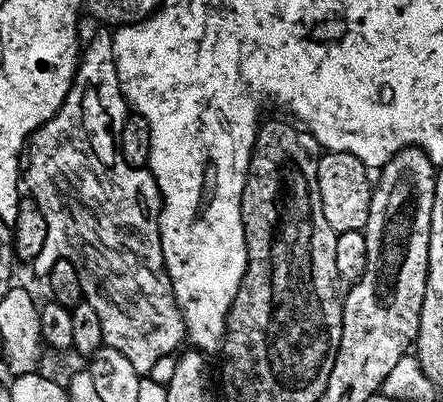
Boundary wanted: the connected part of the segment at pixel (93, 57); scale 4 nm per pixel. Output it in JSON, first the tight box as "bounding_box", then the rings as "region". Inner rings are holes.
{"bounding_box":[22,28,186,376],"region":[[[100,28],[100,31],[93,36],[92,43],[89,46],[87,43],[83,47],[80,55],[80,65],[76,68],[72,87],[66,96],[66,100],[60,105],[60,111],[50,120],[46,120],[41,124],[33,132],[32,137],[28,139],[26,143],[28,151],[26,154],[26,165],[22,170],[22,182],[26,187],[27,193],[38,204],[38,208],[44,210],[46,224],[48,225],[46,228],[46,244],[42,244],[42,252],[38,252],[34,269],[40,273],[40,276],[44,276],[47,275],[50,268],[54,268],[54,264],[58,264],[58,260],[65,258],[74,263],[78,268],[78,276],[82,280],[84,301],[94,304],[94,312],[98,312],[98,320],[102,320],[104,345],[118,348],[118,352],[122,352],[122,356],[126,356],[126,360],[130,360],[130,364],[134,364],[134,368],[141,376],[148,376],[151,375],[154,364],[158,364],[158,360],[175,355],[181,349],[180,341],[183,343],[186,335],[184,332],[184,317],[181,316],[180,309],[176,303],[176,297],[172,294],[174,284],[166,272],[164,257],[162,256],[162,240],[160,239],[160,189],[154,180],[151,170],[138,166],[128,166],[126,160],[122,160],[122,156],[120,155],[120,133],[124,127],[125,117],[126,99],[124,93],[120,91],[120,81],[118,80],[118,72],[114,64],[112,34],[107,29]]]}

